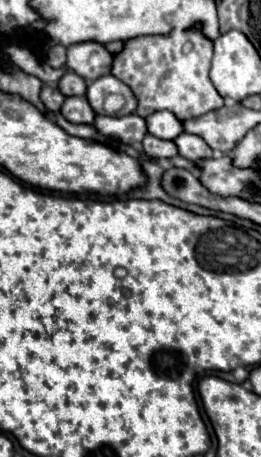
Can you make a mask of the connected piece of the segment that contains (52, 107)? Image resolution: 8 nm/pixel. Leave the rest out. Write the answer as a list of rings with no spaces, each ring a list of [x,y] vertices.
[[[44,86],[40,98],[42,98],[44,106],[46,106],[50,112],[58,112],[58,110],[62,108],[64,100],[66,100],[66,96],[64,96],[56,86],[54,86],[54,88],[52,88],[52,86]]]

